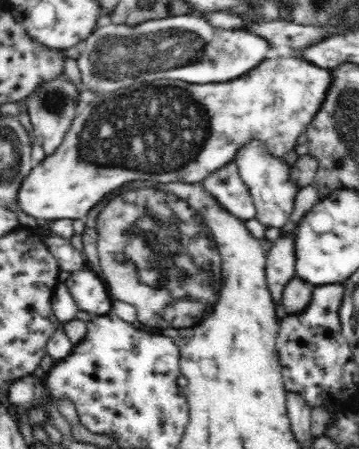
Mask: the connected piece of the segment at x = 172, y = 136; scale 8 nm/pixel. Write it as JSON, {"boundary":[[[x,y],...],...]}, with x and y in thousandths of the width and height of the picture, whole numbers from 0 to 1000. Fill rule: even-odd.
{"boundary":[[[802,127],[772,129],[772,134],[733,134],[721,143],[721,151],[705,151],[682,169],[671,169],[660,178],[643,178],[643,183],[610,183],[610,187],[526,187],[510,183],[510,178],[443,176],[429,180],[379,180],[373,189],[348,192],[345,196],[315,200],[315,205],[276,205],[253,232],[220,232],[214,236],[214,254],[192,290],[181,296],[175,316],[164,323],[164,330],[142,347],[128,347],[109,365],[97,365],[86,383],[64,396],[58,423],[53,423],[47,437],[47,445],[53,445],[47,454],[53,454],[58,468],[70,468],[81,481],[100,486],[109,497],[170,488],[237,488],[237,481],[248,477],[253,463],[265,454],[276,454],[298,432],[309,432],[315,423],[326,423],[343,410],[370,405],[370,401],[448,405],[448,410],[465,410],[465,405],[515,405],[515,410],[560,405],[565,396],[577,396],[577,388],[588,388],[599,379],[607,381],[610,374],[621,374],[621,370],[638,365],[643,356],[655,356],[655,343],[694,312],[724,312],[738,323],[741,336],[749,343],[786,352],[788,343],[799,343],[799,339],[825,330],[827,307],[833,307],[836,298],[852,294],[852,285],[866,276],[866,267],[883,258],[883,249],[894,243],[900,227],[908,223],[908,212],[922,198],[922,183],[928,178],[922,178],[922,158],[916,154],[889,151],[889,147],[855,138],[841,127]]]}

